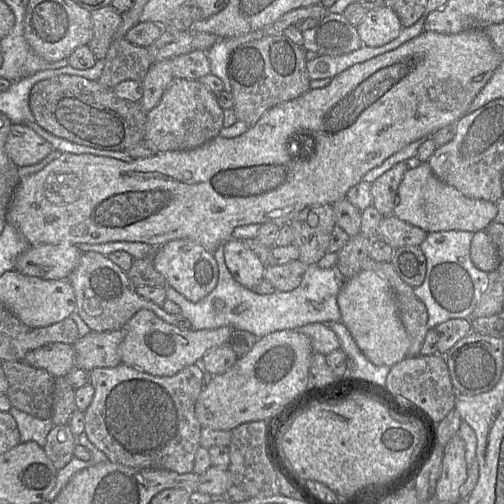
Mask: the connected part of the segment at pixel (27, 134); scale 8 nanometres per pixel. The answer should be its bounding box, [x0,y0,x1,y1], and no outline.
[5,124,54,167]

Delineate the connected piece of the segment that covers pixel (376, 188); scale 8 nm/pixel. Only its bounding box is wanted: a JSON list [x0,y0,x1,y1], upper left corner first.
[372,162,408,217]

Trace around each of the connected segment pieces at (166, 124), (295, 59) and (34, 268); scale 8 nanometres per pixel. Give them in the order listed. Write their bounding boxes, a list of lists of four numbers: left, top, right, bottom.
[[145,78,223,152],[228,34,310,125],[15,244,82,280]]

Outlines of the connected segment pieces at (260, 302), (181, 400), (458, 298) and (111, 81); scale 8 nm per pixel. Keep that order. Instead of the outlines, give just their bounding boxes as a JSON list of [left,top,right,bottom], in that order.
[[166,246,346,338],[85,364,203,474],[413,231,488,329],[98,37,153,89]]

